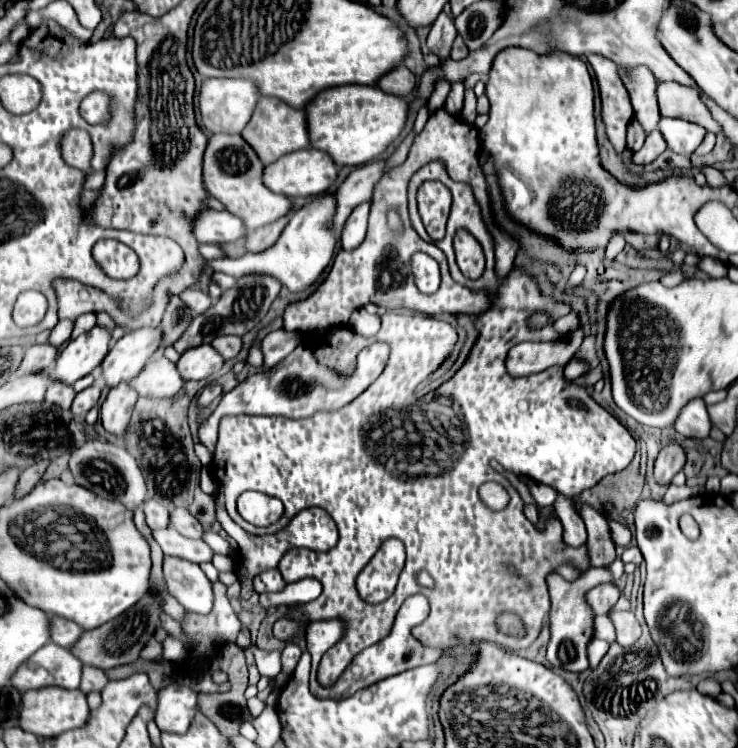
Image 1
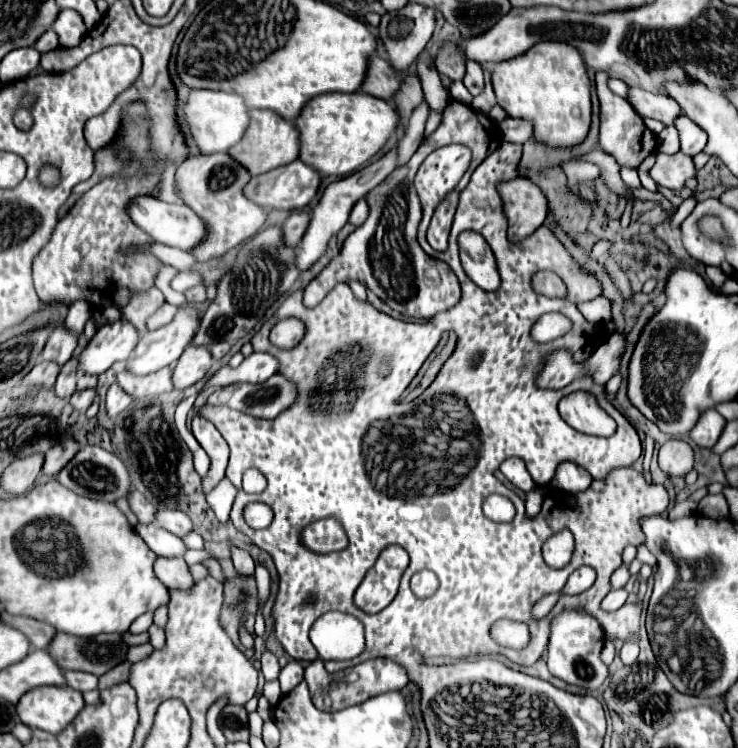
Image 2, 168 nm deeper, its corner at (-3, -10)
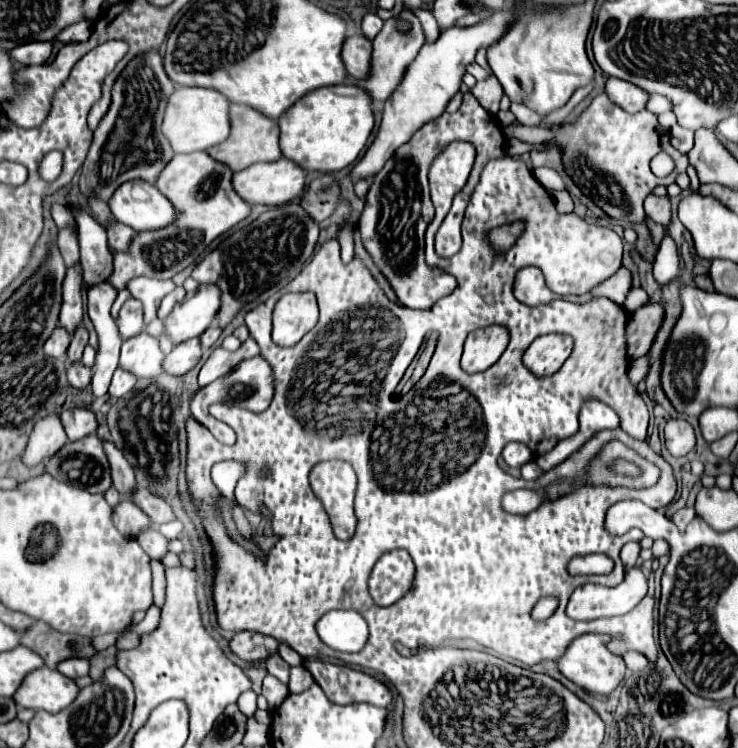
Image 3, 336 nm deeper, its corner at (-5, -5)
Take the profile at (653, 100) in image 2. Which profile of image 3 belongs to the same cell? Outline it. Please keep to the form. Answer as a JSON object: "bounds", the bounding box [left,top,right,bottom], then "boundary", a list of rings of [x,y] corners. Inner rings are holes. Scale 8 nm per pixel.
{"bounds":[605,78,649,114],"boundary":[[[609,78],[605,92],[617,106],[621,106],[625,112],[631,112],[631,114],[645,110],[649,102],[649,94],[645,90],[639,90],[639,86],[619,78]]]}

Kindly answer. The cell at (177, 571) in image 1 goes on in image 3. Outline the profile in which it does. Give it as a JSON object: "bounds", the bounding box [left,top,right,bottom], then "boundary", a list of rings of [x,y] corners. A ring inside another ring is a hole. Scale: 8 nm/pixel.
{"bounds":[137,530,169,562],"boundary":[[[145,530],[137,536],[141,548],[149,554],[149,558],[161,562],[161,558],[169,552],[169,540],[159,534],[159,530]]]}

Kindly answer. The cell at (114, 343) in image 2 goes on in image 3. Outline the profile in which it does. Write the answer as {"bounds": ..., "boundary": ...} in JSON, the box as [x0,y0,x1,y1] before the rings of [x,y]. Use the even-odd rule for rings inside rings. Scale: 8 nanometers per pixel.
{"bounds":[115,298,143,340],"boundary":[[[129,298],[121,306],[119,318],[115,322],[119,326],[121,340],[133,338],[135,334],[141,334],[143,332],[143,308],[141,308],[141,302],[135,300],[135,298]]]}

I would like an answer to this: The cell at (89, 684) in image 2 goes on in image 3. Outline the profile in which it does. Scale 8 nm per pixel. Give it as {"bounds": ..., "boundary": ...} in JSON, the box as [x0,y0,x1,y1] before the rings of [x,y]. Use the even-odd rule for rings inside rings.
{"bounds":[57,658,89,680],"boundary":[[[69,658],[69,660],[59,662],[57,670],[63,676],[75,680],[75,678],[81,678],[81,676],[87,676],[89,674],[89,660],[85,660],[85,658]]]}

